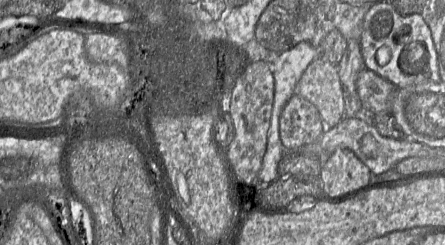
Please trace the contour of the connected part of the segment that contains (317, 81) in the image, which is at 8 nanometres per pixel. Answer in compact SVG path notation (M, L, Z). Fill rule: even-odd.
M318 57L304 71L294 90L294 94L317 108L323 120L323 133L345 117L343 89L337 66Z

